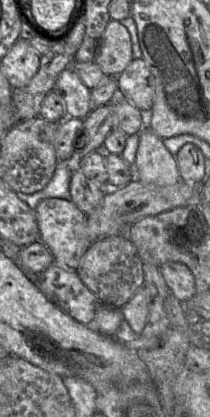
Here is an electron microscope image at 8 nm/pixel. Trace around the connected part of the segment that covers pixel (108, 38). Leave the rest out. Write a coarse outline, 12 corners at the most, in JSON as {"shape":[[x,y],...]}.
{"shape":[[111,19],[94,62],[117,77],[132,60],[129,31]]}

